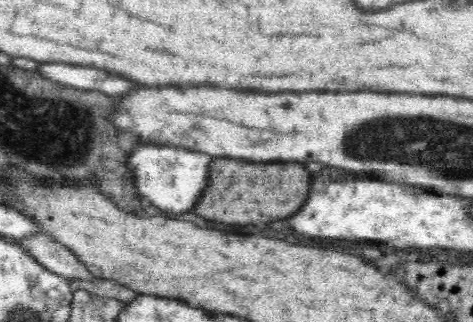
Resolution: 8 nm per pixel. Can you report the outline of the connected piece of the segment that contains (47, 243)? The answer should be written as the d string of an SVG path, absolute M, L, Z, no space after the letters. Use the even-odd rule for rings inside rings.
M48 234L32 235L18 239L16 243L24 247L30 256L36 258L44 268L65 277L67 280L78 279L90 281L95 275L84 267L78 256L66 246L52 240Z

